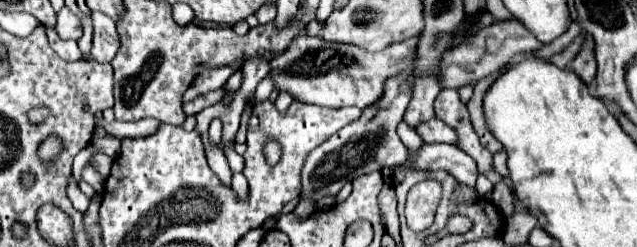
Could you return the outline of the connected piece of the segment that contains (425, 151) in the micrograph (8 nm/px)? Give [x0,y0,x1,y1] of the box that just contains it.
[418,143,477,187]

